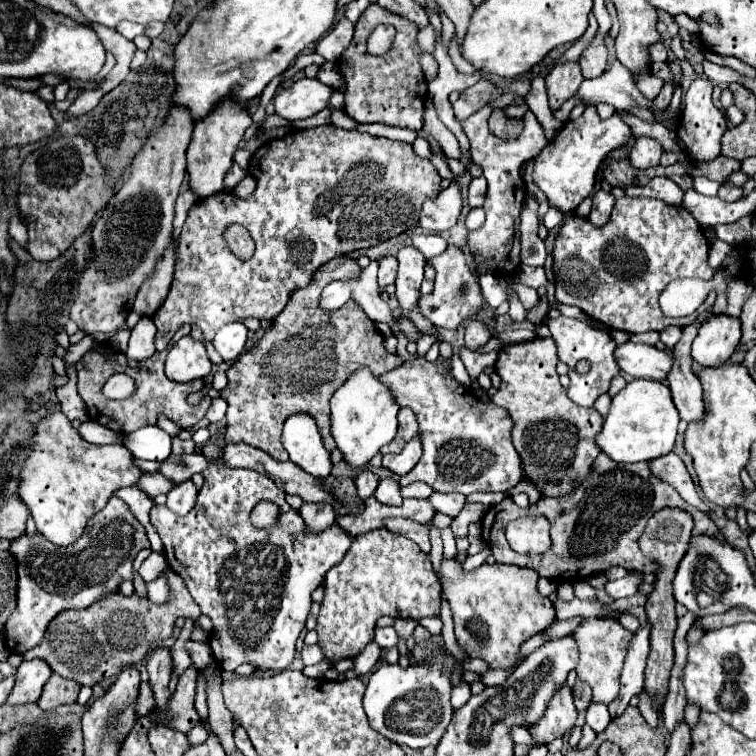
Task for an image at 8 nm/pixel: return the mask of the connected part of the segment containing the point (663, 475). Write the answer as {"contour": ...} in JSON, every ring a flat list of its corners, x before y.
{"contour":[[669,453,669,455,663,455,663,457,657,457,657,459,651,459,649,461,649,469,653,471,653,475,657,475,661,481,669,483,671,487,675,487,679,491,679,495,693,507,697,507,699,511,703,511,705,515,711,513,709,505,701,499,701,495,697,493,695,489,695,483,685,467,685,463,681,461,679,455,675,453]]}

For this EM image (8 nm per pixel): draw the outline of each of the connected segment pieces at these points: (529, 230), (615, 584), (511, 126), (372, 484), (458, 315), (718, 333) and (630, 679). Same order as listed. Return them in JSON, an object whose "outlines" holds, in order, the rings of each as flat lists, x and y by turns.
{"outlines":[[[527,195,523,213,521,213,521,263,525,265,545,265,547,249,543,239,537,235,537,201]],[[629,571,623,579,609,581,609,583,607,583,607,595,611,595,613,599,633,597,633,595,639,591,639,585,641,585,641,583,643,583,641,571]],[[493,109,489,117,489,129,501,139,515,139,523,131,521,119,509,119,501,109]],[[361,471,359,477,355,479,355,485,357,485,357,493,361,495,361,499,367,499,369,495,373,495,373,491,377,489,377,483,379,483,379,477,371,471]],[[449,247,445,253,431,257,427,263,437,271,437,277,435,277,435,289,429,295,419,299,421,313,437,327,457,329,467,317,471,317,473,313,477,313,483,307,479,283,477,283,475,275,471,273,471,267,467,265,463,251,457,247]],[[711,315,693,341,691,357,703,367,723,365,737,349,741,339,741,321,731,315]],[[651,623,637,629,633,635,631,647,629,647,627,657,625,657,625,667,621,673,621,691,609,703,611,717,621,715,625,711,625,707,629,705,629,699,633,695,637,695,643,687,645,663,647,663,647,655,649,655,649,629,651,629]]]}

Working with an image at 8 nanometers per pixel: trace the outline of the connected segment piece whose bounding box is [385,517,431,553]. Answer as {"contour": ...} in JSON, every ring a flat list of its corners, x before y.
{"contour":[[393,517,393,519,385,519,385,529,403,535,411,541,415,541,423,553,431,551,431,541,429,541,429,527,421,525,417,521,411,519,401,519,401,517]]}

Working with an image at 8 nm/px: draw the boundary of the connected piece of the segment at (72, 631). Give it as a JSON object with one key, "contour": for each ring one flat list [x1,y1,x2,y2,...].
{"contour":[[171,569,167,570,167,577,171,593,169,603,155,605,149,599,139,599,137,595,125,597,123,593,115,593,99,599,85,611,63,611,49,623,43,641,29,649,23,659,43,659,55,673,75,679,81,685,95,685,101,679,113,677,123,667,139,663,147,657,155,643,171,637,179,617,201,617,201,609,193,603,183,579]]}

